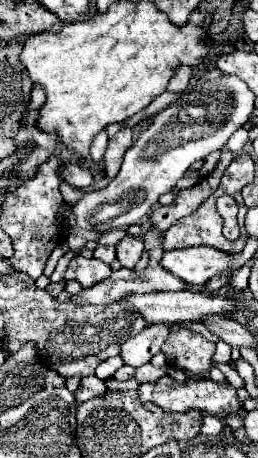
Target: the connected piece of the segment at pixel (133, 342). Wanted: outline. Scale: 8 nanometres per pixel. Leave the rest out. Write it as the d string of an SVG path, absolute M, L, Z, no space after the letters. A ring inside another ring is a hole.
M151 324L149 328L141 330L137 336L129 338L121 344L121 358L127 366L139 368L151 360L157 352L161 352L163 342L169 336L169 326L165 324Z

